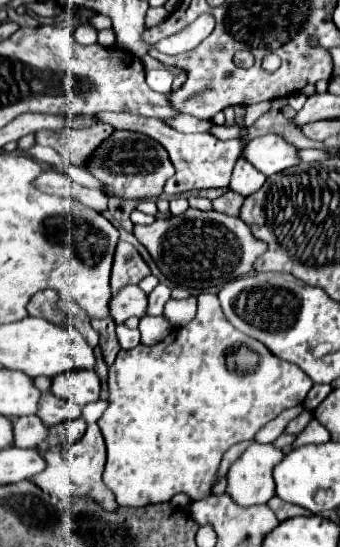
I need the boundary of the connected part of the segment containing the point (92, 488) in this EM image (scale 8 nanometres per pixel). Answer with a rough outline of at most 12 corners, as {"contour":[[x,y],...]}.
{"contour":[[89,425],[77,443],[41,451],[47,467],[29,479],[67,503],[119,507],[101,481],[105,441]]}

